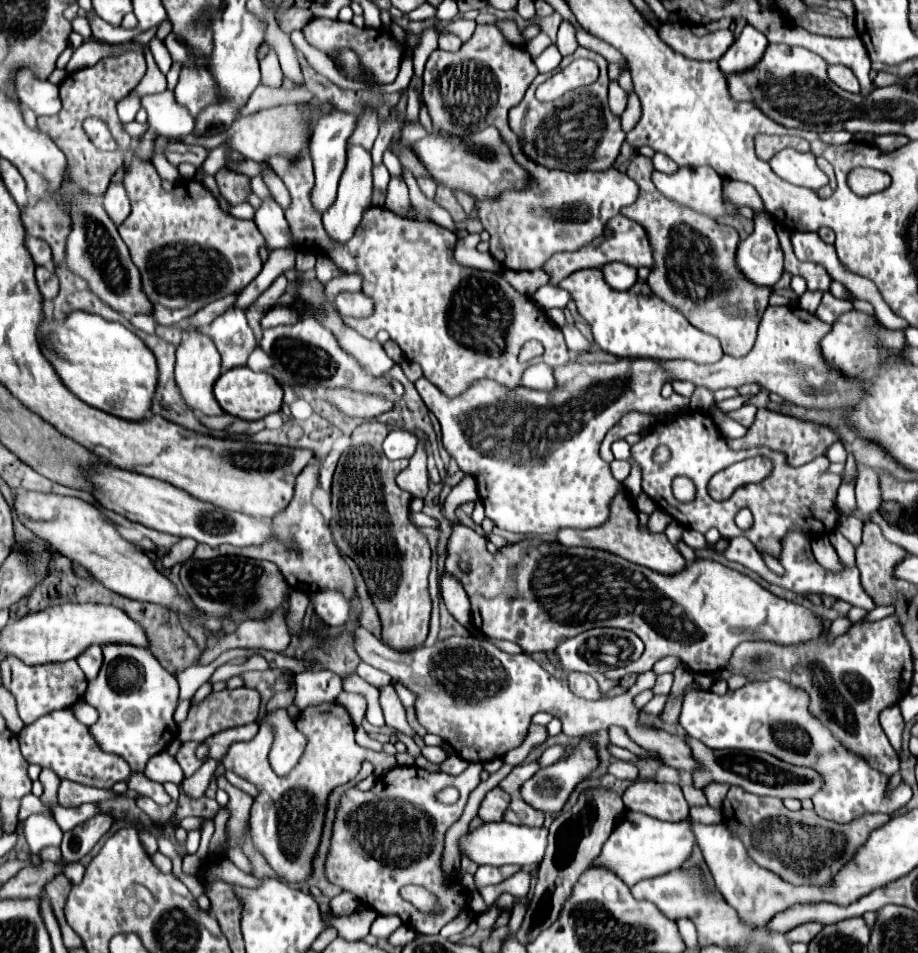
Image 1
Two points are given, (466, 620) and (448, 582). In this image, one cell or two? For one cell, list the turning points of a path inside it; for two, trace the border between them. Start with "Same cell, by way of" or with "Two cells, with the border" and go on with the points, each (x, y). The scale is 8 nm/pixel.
Same cell, by way of (451, 601)

